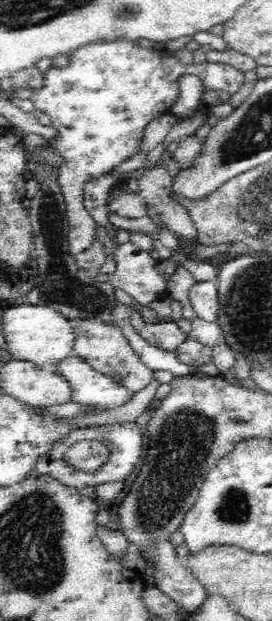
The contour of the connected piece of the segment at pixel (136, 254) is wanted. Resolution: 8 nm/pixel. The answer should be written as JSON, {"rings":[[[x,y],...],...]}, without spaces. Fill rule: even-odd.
{"rings":[[[128,242],[117,245],[112,258],[117,262],[117,273],[110,277],[109,281],[114,289],[123,290],[140,305],[148,305],[151,301],[161,300],[167,296],[167,281],[156,271],[156,261],[150,253],[138,250],[131,242]]]}

